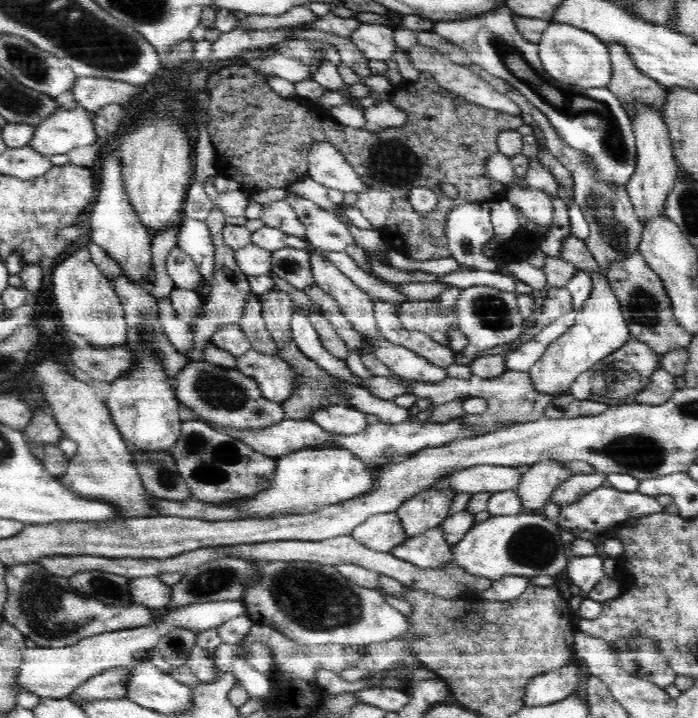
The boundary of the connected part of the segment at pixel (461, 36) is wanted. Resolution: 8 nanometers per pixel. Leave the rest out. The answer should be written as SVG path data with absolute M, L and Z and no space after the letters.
M506 6L496 8L496 11L484 12L484 15L472 16L472 19L434 22L433 28L440 36L460 45L460 48L471 56L472 63L479 64L492 76L509 83L532 104L532 107L538 108L548 118L560 140L589 158L589 162L595 168L596 179L599 179L600 183L607 186L615 184L626 189L628 180L632 179L632 174L636 171L637 138L624 107L607 87L584 88L550 77L540 61L539 43L527 41L518 32L514 24L514 12Z

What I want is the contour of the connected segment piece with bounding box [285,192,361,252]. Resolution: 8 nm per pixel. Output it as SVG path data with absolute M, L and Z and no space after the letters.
M288 192L285 199L304 225L304 239L310 242L313 248L324 252L342 252L352 243L361 246L354 240L347 224L340 221L338 216L320 209L314 202L300 195Z

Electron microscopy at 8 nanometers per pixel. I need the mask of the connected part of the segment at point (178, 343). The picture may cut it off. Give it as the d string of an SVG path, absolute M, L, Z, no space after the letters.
M169 296L157 300L157 305L162 333L166 334L166 338L174 345L177 352L188 358L186 353L193 349L193 332L190 330L190 325L176 314Z

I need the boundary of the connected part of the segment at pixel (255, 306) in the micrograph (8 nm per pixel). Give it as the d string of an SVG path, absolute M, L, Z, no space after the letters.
M250 293L247 296L244 312L238 323L251 342L252 350L267 356L278 356L278 348L266 328L262 316L262 303L257 294Z

